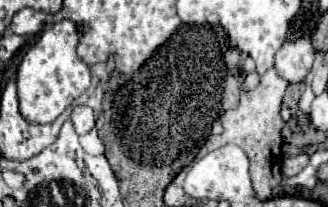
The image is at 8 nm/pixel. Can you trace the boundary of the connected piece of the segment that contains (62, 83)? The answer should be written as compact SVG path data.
M60 20L52 24L36 40L32 50L28 50L16 70L16 90L20 100L20 114L26 122L50 124L58 118L82 92L88 90L92 82L92 72L82 58L76 54L78 46L78 26L70 20Z

